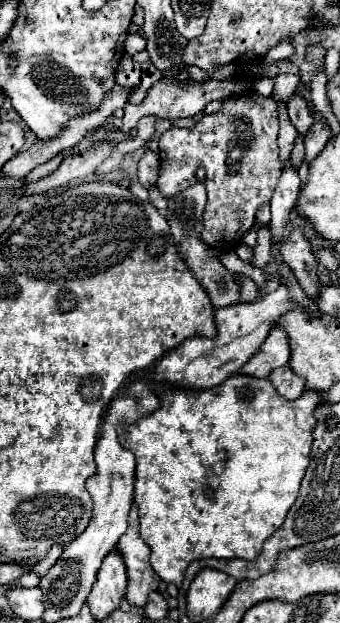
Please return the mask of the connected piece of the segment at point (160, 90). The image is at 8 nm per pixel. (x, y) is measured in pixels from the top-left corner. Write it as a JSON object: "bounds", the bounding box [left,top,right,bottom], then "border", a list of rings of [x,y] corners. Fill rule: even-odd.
{"bounds":[119,78,243,134],"border":[[[161,78],[157,80],[149,90],[147,90],[147,96],[143,98],[141,104],[133,104],[133,102],[127,102],[127,106],[123,108],[123,126],[119,128],[119,132],[127,134],[131,132],[139,118],[151,114],[151,116],[157,116],[157,118],[167,118],[167,120],[175,120],[175,118],[193,118],[197,112],[201,112],[209,102],[213,100],[223,100],[231,94],[237,94],[237,92],[243,92],[243,82],[239,78],[231,78],[231,80],[211,80],[211,82],[191,82],[189,86],[185,84],[179,84],[179,82],[169,82],[167,78]]]}

